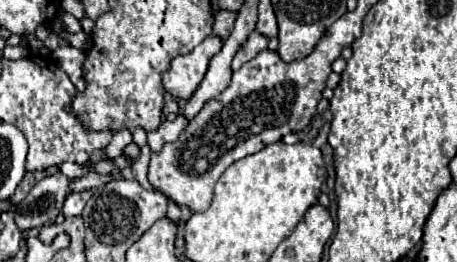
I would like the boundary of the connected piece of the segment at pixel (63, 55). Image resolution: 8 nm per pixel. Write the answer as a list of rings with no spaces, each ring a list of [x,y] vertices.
[[[64,45],[57,48],[51,53],[52,61],[56,61],[56,65],[66,71],[66,75],[70,77],[70,81],[78,87],[78,91],[84,89],[84,79],[82,79],[82,63],[86,53],[70,45]]]

